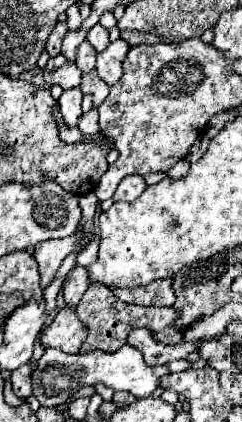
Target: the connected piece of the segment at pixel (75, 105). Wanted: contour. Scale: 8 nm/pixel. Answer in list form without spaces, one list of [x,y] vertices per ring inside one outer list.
[[[75,87],[75,89],[67,89],[63,91],[63,95],[59,97],[59,107],[61,107],[61,113],[63,113],[63,121],[67,127],[77,127],[79,123],[79,117],[83,115],[81,111],[81,89]]]

